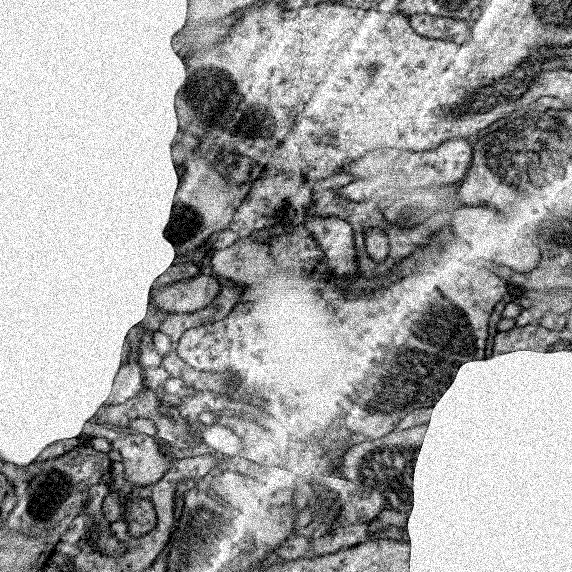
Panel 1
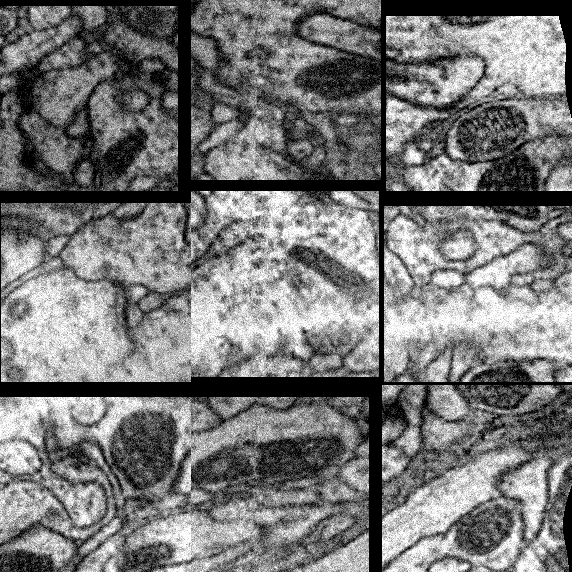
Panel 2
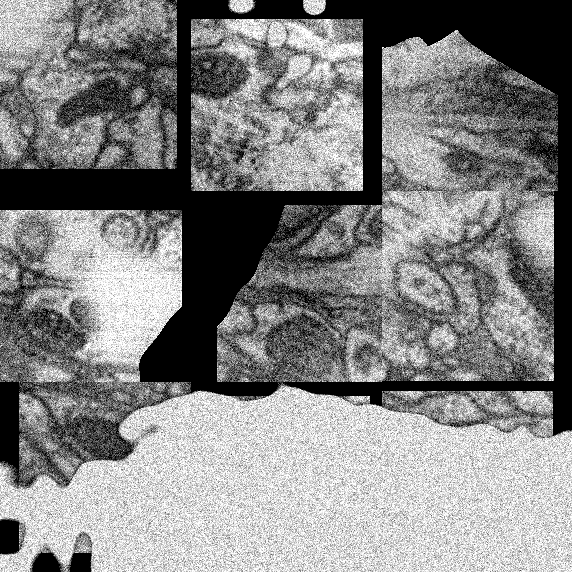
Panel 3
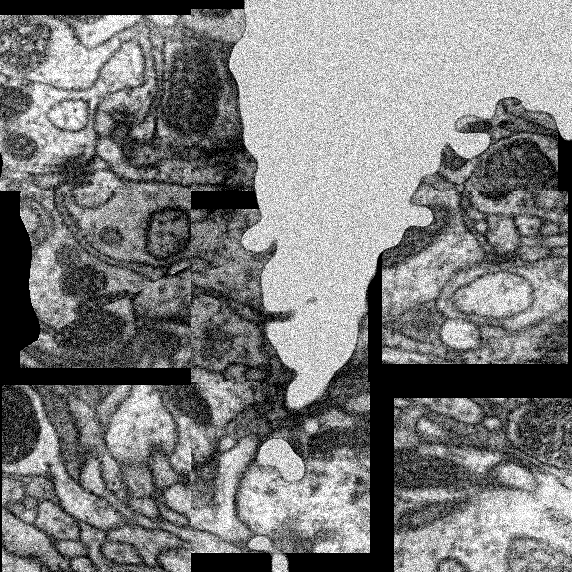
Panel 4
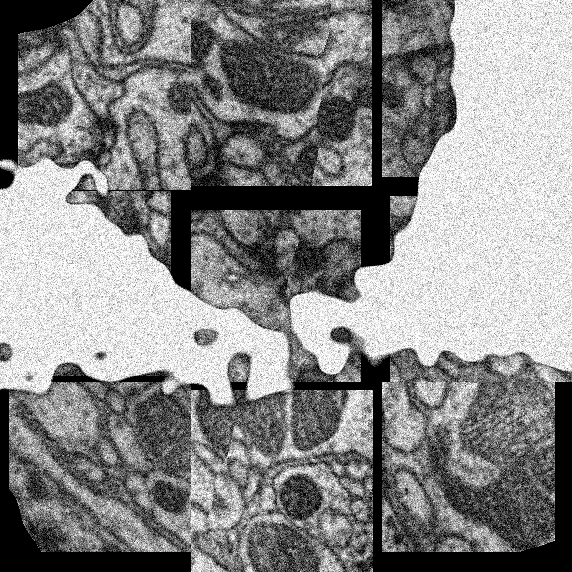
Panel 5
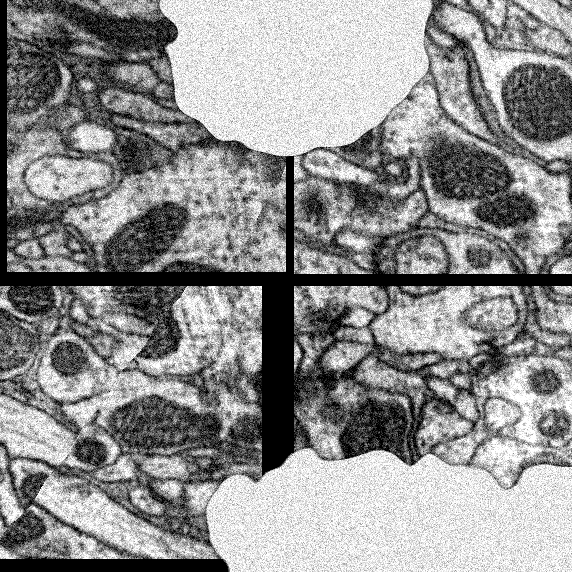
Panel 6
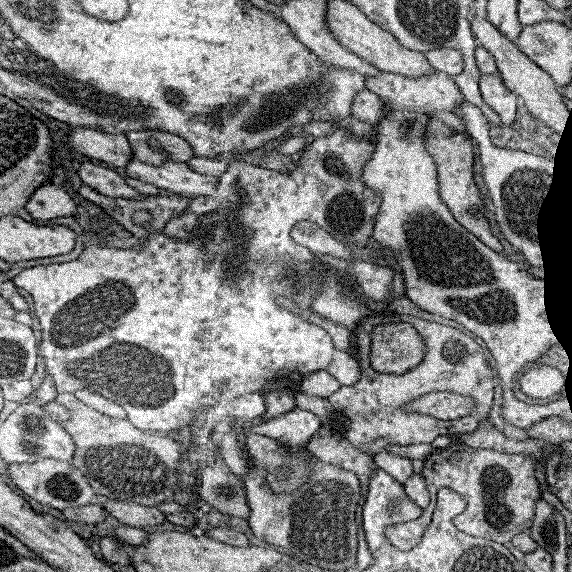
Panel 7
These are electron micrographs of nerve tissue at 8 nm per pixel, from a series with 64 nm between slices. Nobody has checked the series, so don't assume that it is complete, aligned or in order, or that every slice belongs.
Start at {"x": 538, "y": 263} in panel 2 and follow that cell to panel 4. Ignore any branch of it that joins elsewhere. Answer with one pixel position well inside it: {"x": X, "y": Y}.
{"x": 530, "y": 253}

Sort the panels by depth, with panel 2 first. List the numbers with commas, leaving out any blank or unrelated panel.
2, 3, 4, 6, 7, 5, 1

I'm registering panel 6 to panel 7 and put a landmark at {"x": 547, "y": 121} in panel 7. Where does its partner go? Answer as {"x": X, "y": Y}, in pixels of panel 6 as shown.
{"x": 539, "y": 16}

